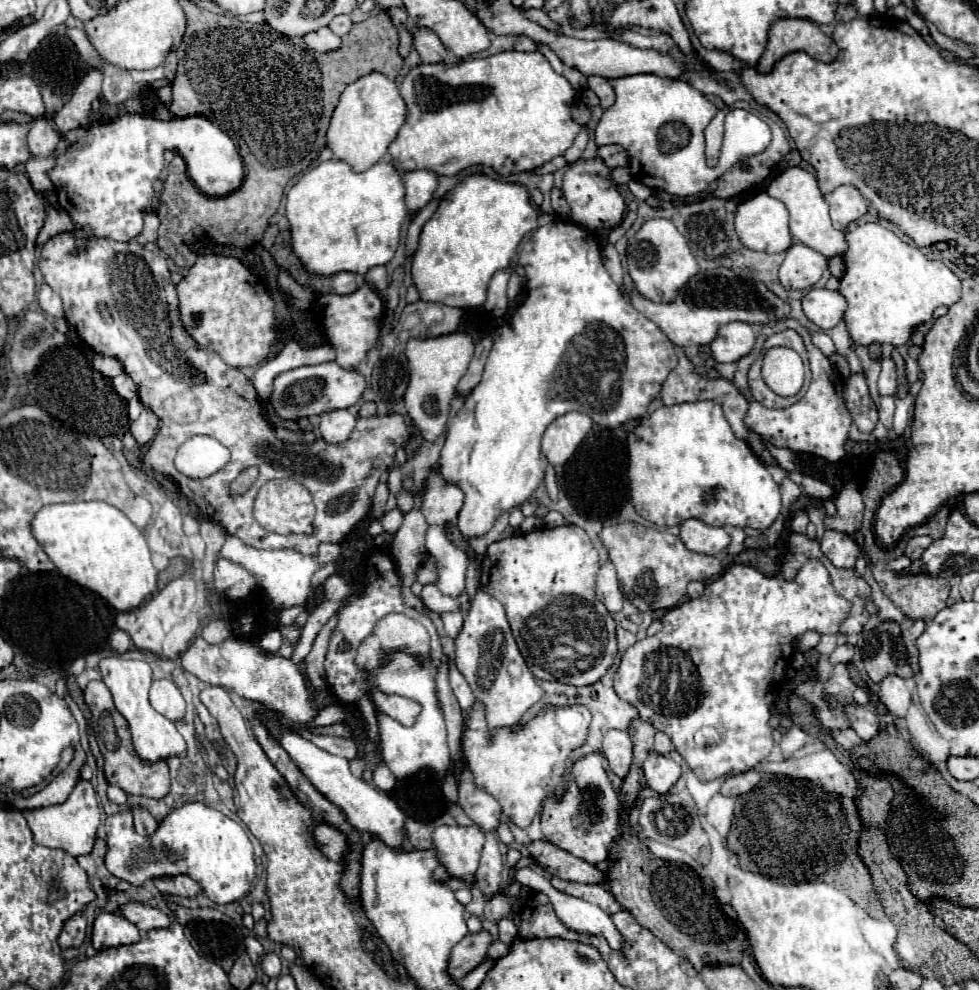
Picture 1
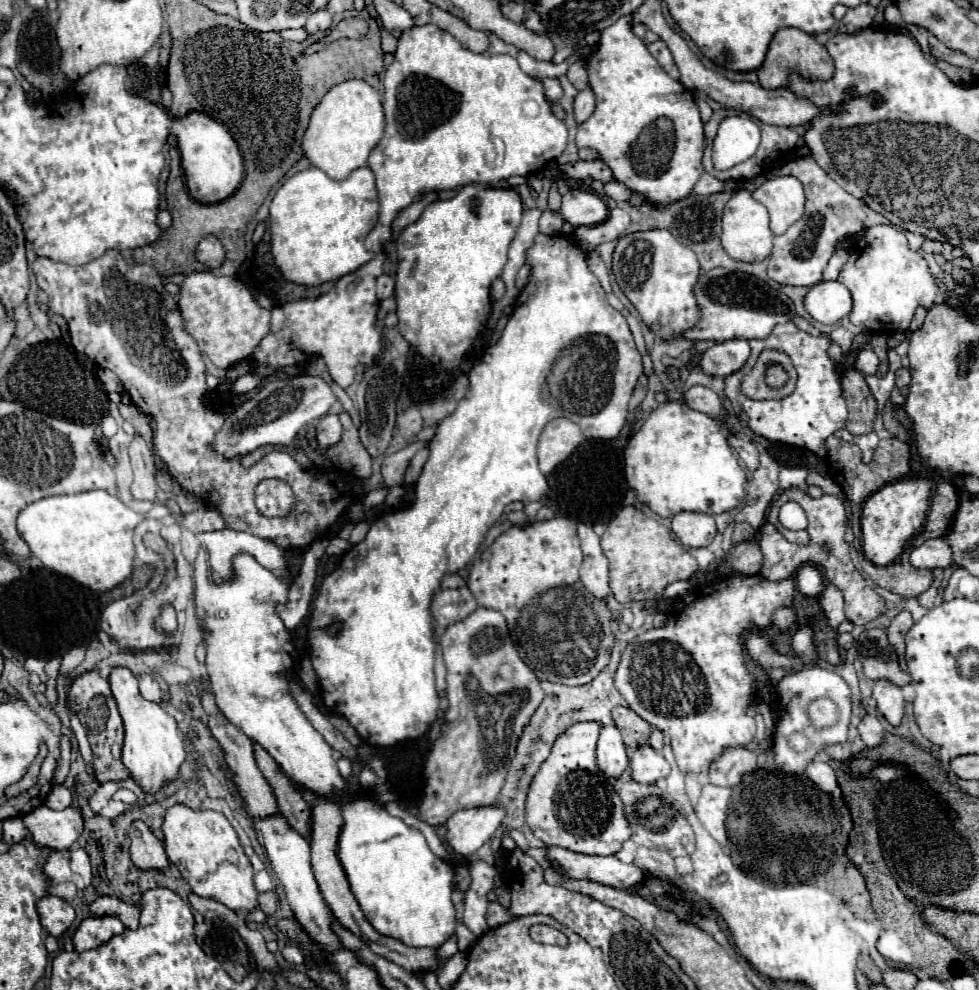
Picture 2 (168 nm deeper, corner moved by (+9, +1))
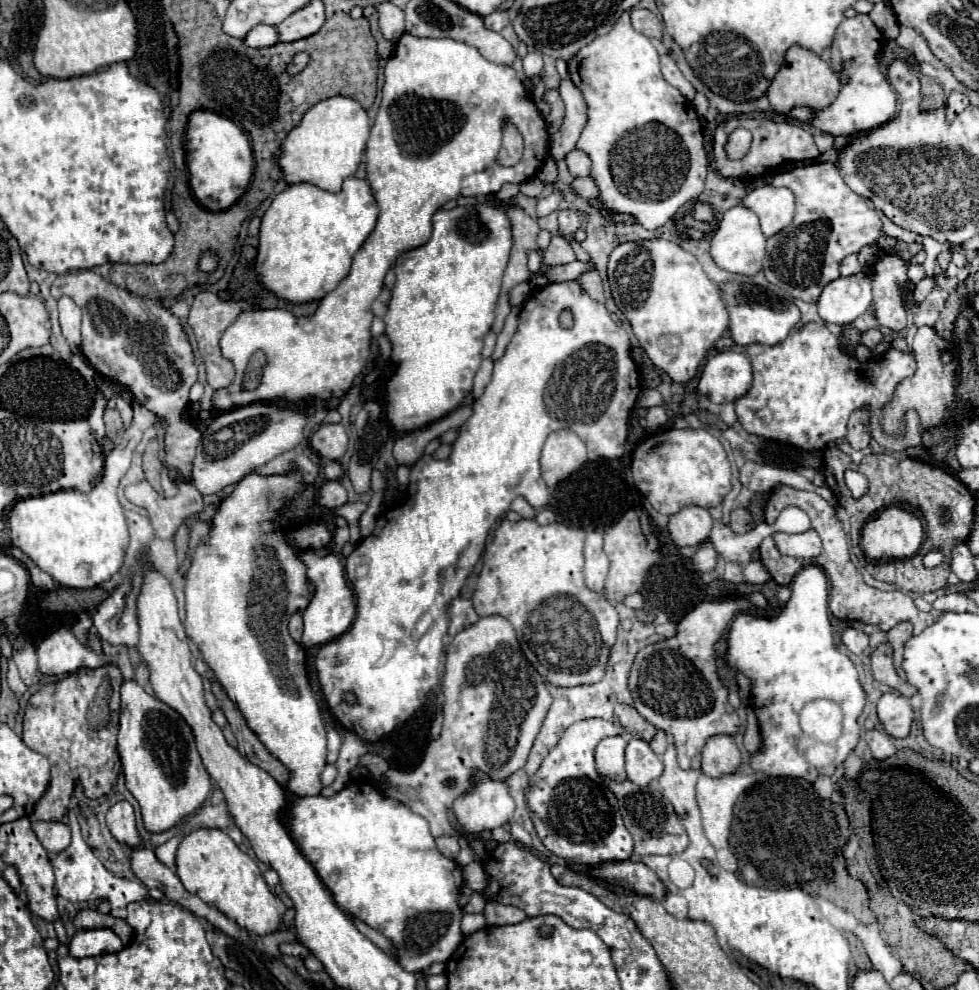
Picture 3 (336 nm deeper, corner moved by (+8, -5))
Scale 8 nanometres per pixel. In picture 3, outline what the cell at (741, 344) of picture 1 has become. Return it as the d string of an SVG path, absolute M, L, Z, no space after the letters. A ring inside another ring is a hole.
M717 352L707 360L697 390L711 402L733 402L751 386L751 362L741 352Z

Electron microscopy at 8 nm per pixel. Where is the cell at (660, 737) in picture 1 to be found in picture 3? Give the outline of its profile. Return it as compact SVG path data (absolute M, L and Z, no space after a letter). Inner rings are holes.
M657 730L655 738L651 740L651 748L653 748L653 752L659 754L659 756L665 752L665 748L667 748L667 734L665 734L663 730Z

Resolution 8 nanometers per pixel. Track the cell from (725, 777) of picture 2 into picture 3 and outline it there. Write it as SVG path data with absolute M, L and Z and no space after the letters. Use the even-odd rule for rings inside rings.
M713 736L703 748L703 774L709 778L723 778L737 774L741 768L741 752L731 736Z

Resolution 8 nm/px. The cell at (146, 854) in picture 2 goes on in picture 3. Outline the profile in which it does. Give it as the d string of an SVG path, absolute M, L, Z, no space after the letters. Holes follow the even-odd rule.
M117 802L117 804L113 804L109 808L109 812L107 812L107 826L109 826L111 834L119 840L119 844L123 844L125 848L145 846L143 838L137 832L133 806L129 802Z

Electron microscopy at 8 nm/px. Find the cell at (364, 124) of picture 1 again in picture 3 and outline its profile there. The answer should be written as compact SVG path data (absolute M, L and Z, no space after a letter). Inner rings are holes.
M333 96L317 102L307 110L301 124L289 132L281 154L281 170L287 182L311 182L327 192L341 192L345 178L353 176L361 164L367 138L371 132L371 120L367 110L353 98Z

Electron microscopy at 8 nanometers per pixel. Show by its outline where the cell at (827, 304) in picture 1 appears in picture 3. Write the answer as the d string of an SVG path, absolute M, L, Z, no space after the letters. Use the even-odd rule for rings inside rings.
M867 272L829 282L819 300L819 318L827 324L851 324L871 304L871 278Z

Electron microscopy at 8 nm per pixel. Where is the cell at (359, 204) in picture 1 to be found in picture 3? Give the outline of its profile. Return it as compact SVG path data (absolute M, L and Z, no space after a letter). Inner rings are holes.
M355 176L347 178L339 194L321 190L315 184L307 184L307 182L289 184L281 194L275 196L275 200L271 202L269 210L261 220L259 254L255 264L261 282L279 298L291 300L295 304L321 300L325 294L337 288L337 284L351 272L353 256L367 240L367 236L373 232L377 224L377 216L379 216L379 206L375 202L375 196L367 180Z

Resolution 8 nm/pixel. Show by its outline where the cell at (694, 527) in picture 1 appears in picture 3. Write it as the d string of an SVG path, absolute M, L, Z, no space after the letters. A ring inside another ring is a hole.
M687 506L669 518L669 534L677 546L699 546L711 534L713 518L707 508Z

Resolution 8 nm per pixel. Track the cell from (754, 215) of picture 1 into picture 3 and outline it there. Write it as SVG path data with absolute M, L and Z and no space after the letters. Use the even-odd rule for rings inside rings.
M739 204L723 214L723 220L721 220L721 224L711 240L711 256L717 262L717 266L721 266L727 272L753 276L763 268L765 242L767 242L767 238L761 232L757 214L753 210L749 210L747 206Z

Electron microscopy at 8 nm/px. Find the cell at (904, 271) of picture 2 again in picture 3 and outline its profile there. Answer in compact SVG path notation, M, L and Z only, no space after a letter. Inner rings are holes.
M883 254L871 266L873 302L871 312L883 328L901 332L907 324L907 306L901 286L907 284L909 262L899 254Z

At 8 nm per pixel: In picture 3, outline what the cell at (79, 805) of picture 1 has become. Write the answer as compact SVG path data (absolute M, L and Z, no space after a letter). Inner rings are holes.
M33 822L33 832L47 852L63 852L71 844L71 828L63 822Z

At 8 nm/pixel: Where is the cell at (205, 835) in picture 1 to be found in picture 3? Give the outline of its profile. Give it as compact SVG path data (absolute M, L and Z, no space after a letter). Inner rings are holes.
M197 828L187 834L177 848L177 876L183 886L199 896L209 906L235 920L251 934L263 936L275 932L281 926L285 904L275 898L263 880L263 874L253 858L239 850L239 846L219 828Z

